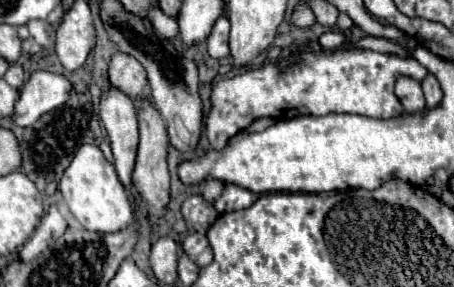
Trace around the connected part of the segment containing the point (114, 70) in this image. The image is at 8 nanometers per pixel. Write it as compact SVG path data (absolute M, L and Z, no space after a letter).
M114 52L110 66L108 66L108 76L110 76L110 84L126 92L126 96L130 98L142 96L148 84L146 70L142 68L142 64L122 52Z

